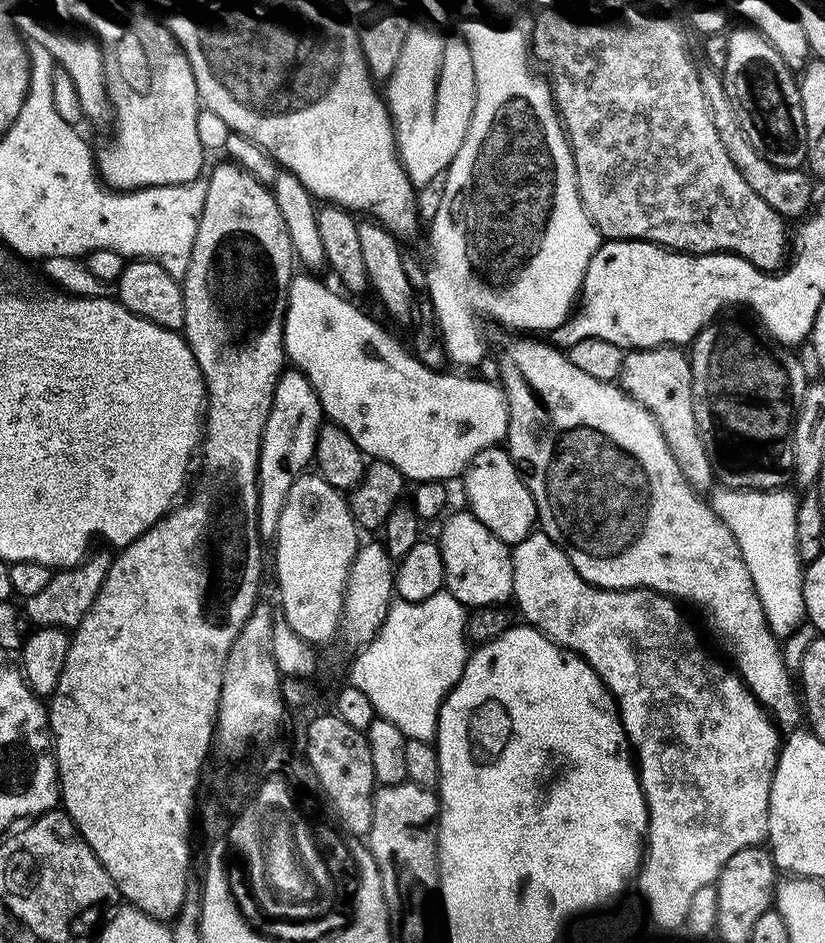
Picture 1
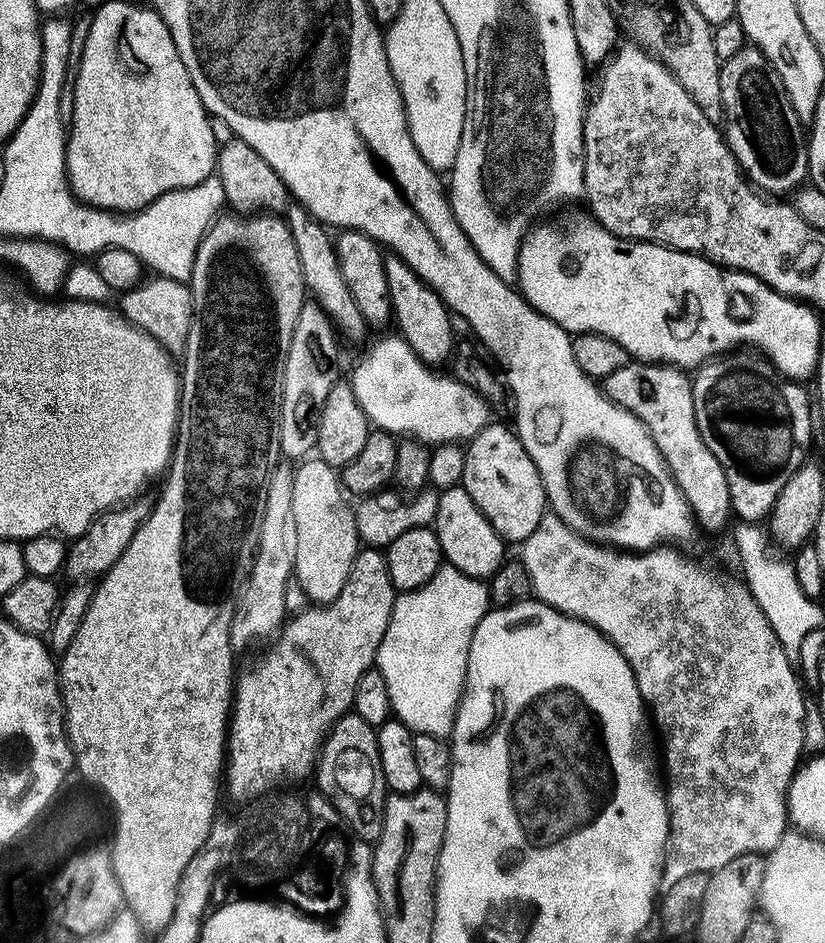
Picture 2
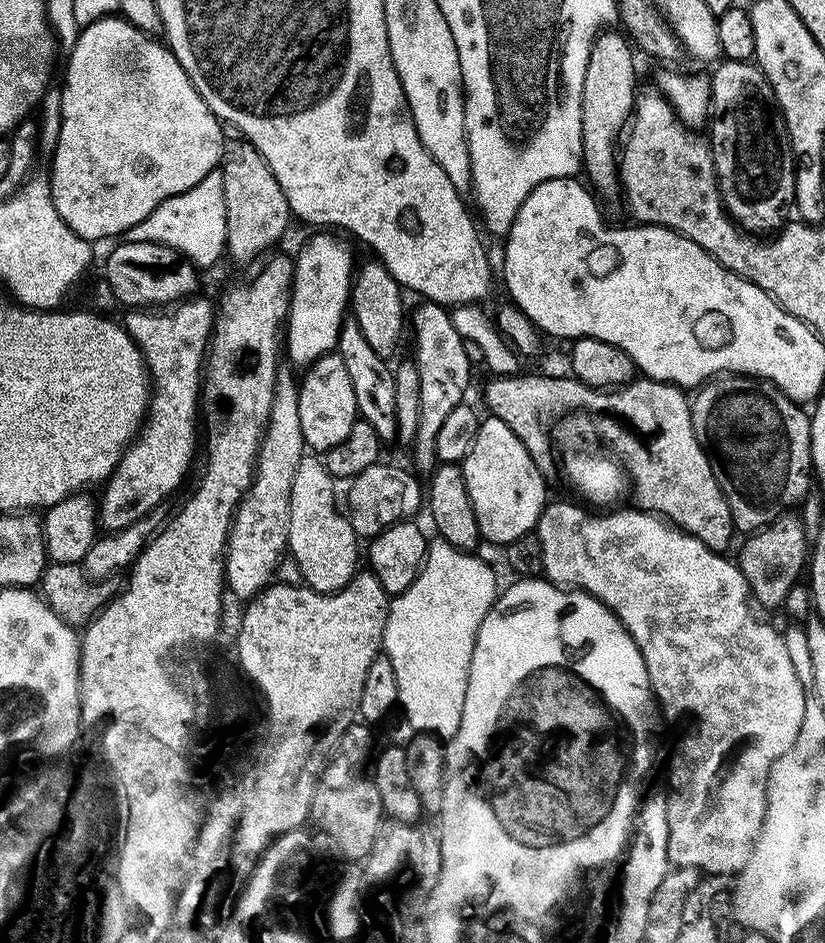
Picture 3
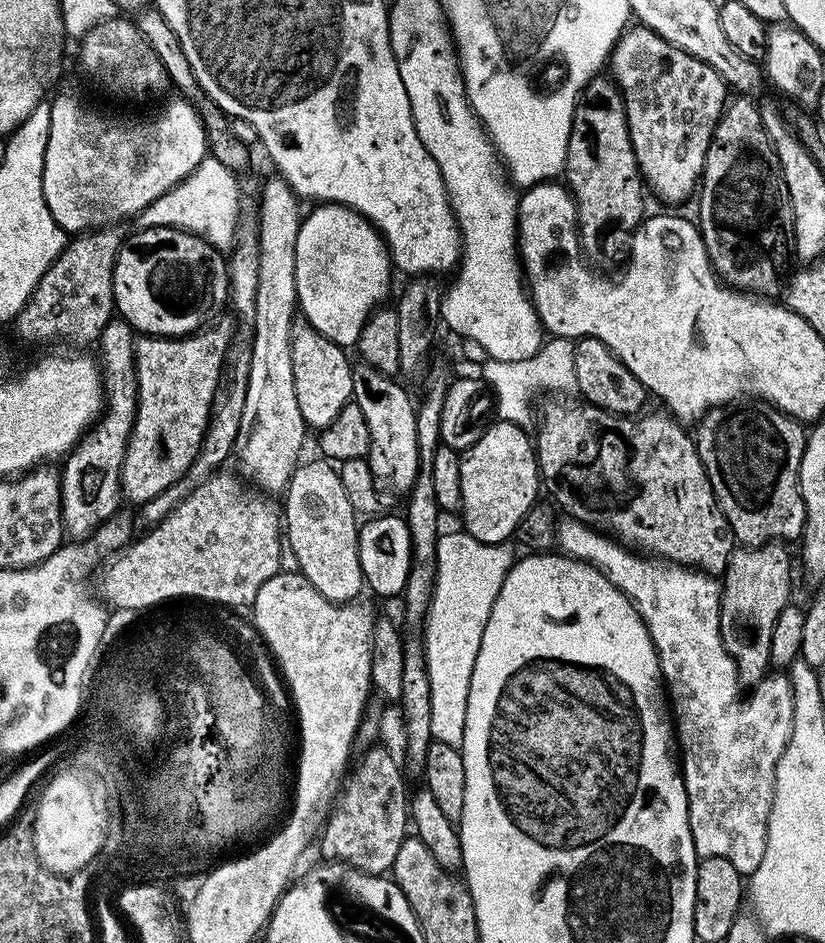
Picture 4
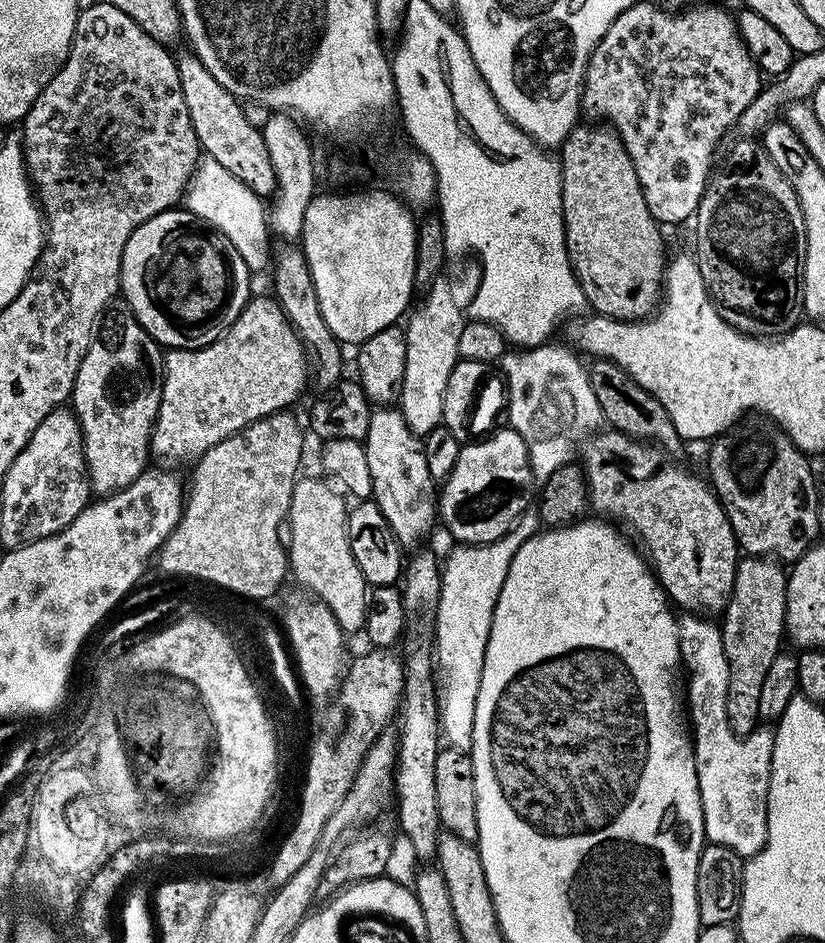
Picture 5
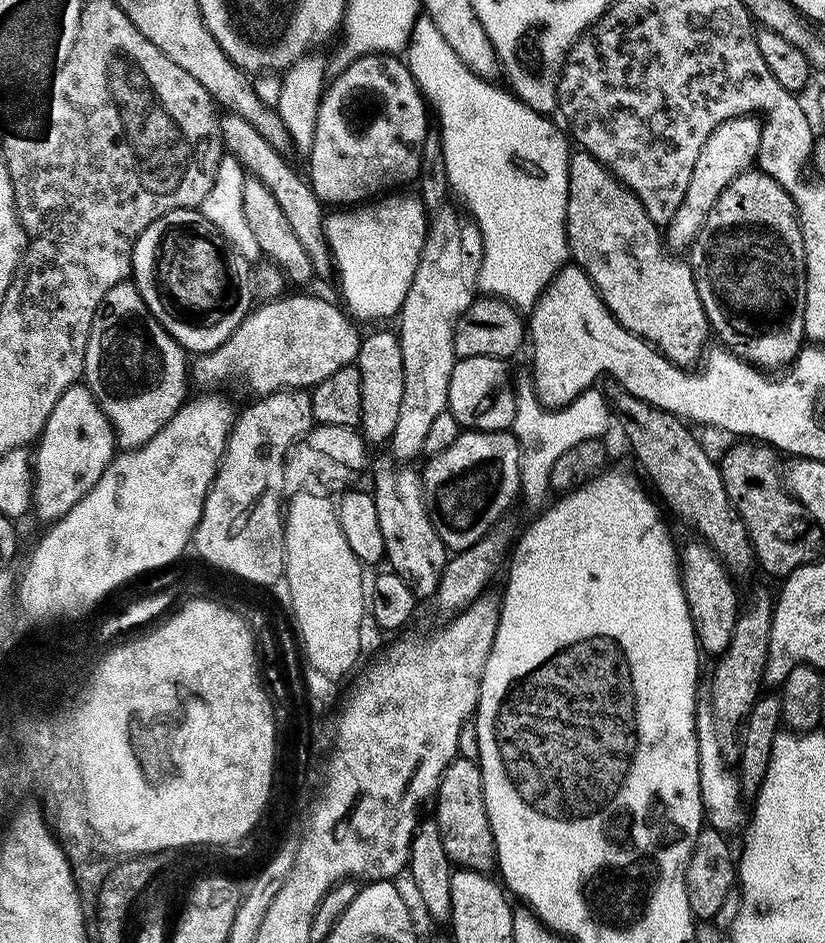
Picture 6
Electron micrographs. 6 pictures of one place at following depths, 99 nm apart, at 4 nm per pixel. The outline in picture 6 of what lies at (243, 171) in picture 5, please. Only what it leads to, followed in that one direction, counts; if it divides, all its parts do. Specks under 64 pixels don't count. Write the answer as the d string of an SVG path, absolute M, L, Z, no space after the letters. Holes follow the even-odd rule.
M224 114L218 120L220 126L220 138L227 155L230 155L243 165L245 173L251 174L255 179L261 180L274 194L274 202L282 208L282 214L286 214L286 222L290 222L290 230L294 230L294 238L302 242L302 250L308 252L308 257L312 263L313 269L317 273L329 271L330 253L328 244L324 241L324 217L326 208L322 201L314 194L311 183L304 180L284 161L284 156L280 153L281 149L277 145L266 142L246 118Z

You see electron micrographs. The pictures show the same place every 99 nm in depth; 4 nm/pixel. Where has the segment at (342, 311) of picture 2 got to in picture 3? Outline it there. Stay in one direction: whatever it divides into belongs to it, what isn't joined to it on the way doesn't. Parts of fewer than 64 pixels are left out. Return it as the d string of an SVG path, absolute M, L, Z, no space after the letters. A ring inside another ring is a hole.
M355 318L345 319L340 327L340 337L336 343L335 351L346 362L346 371L354 382L354 398L356 411L378 434L382 442L388 442L396 436L396 380L388 369L389 361L383 356L374 354L372 347L366 342L362 334L362 326L358 326Z

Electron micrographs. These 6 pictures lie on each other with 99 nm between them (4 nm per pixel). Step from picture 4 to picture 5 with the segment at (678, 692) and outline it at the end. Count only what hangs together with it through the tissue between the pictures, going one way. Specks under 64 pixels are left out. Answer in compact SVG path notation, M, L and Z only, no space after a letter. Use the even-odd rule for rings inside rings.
M684 614L679 617L678 627L680 629L680 658L685 669L688 668L692 673L688 676L688 696L686 692L686 704L692 707L692 720L690 716L690 739L692 741L692 750L696 754L696 773L698 774L698 790L700 791L700 805L704 815L704 835L707 843L726 846L734 850L742 857L750 857L758 854L764 849L766 834L768 833L768 787L770 786L770 770L772 769L772 737L771 731L763 732L757 730L749 732L747 736L737 736L736 731L728 725L728 715L726 714L726 690L728 689L728 663L724 653L724 643L720 637L720 628L712 625L711 619L705 618L700 614Z

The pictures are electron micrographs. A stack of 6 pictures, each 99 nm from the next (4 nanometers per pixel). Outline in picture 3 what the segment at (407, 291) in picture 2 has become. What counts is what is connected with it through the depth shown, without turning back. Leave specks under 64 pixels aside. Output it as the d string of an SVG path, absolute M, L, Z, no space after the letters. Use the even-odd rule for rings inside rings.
M420 302L416 309L410 312L410 336L416 339L416 380L420 383L420 413L416 416L416 437L412 440L412 460L416 463L417 473L431 473L438 461L436 459L436 447L438 446L438 434L446 423L446 417L450 410L464 401L464 396L470 391L468 384L472 380L472 360L468 357L469 345L464 337L458 334L454 326L449 309L442 304Z

